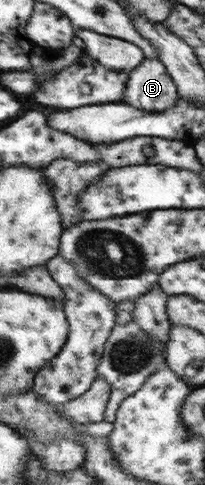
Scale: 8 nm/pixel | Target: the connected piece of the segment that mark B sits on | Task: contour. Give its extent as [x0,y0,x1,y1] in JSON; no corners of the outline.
[123,58,180,112]

